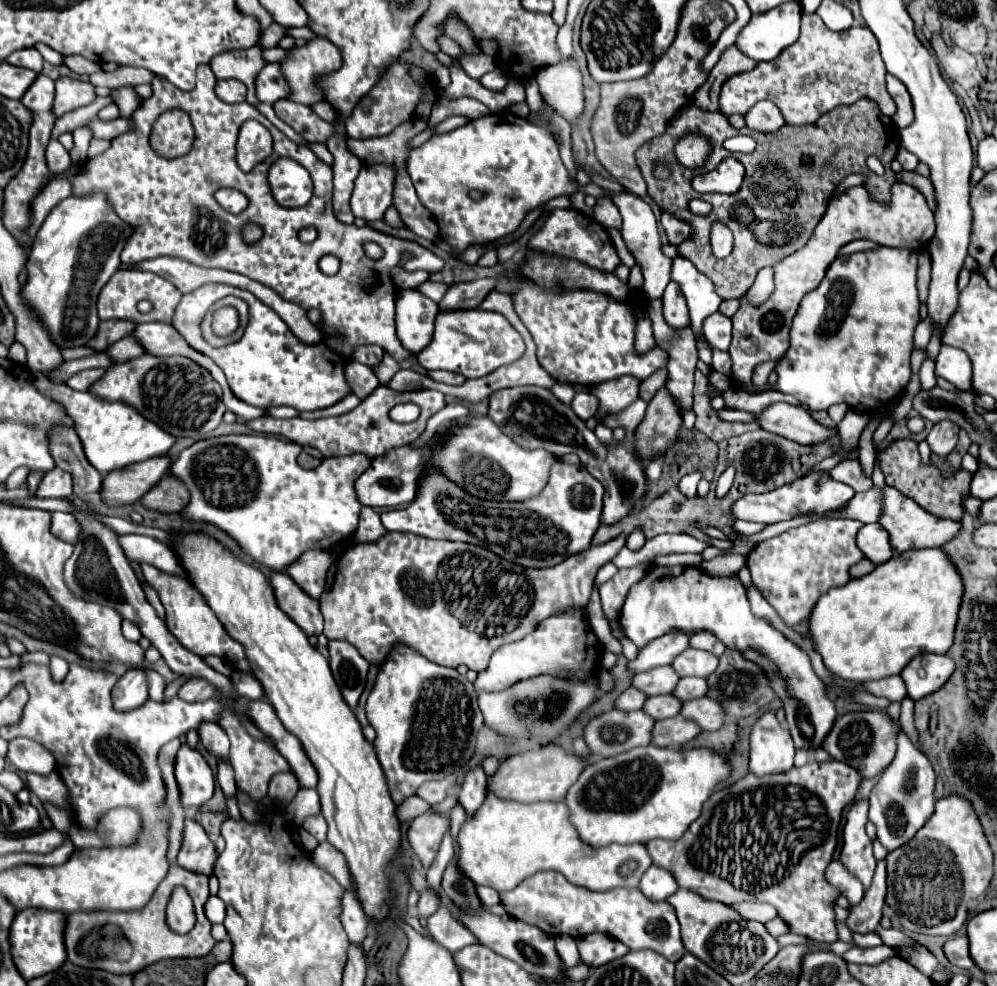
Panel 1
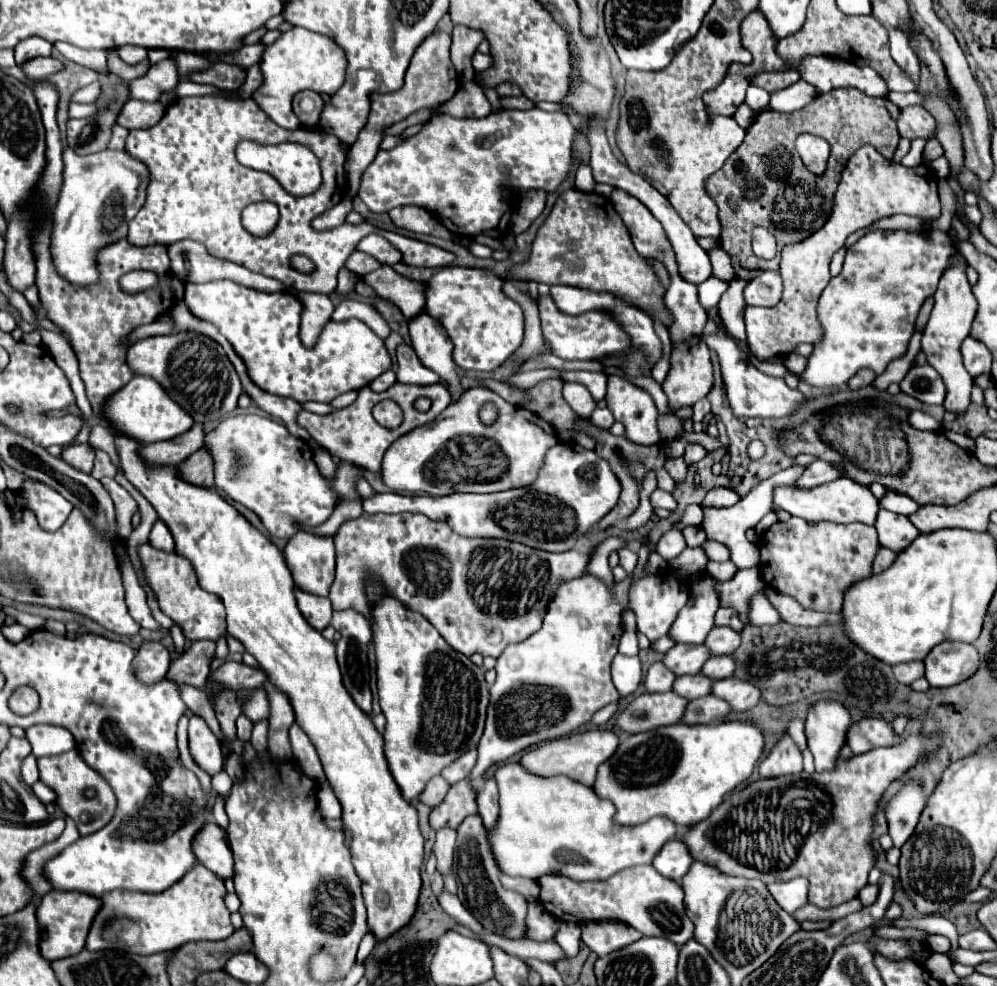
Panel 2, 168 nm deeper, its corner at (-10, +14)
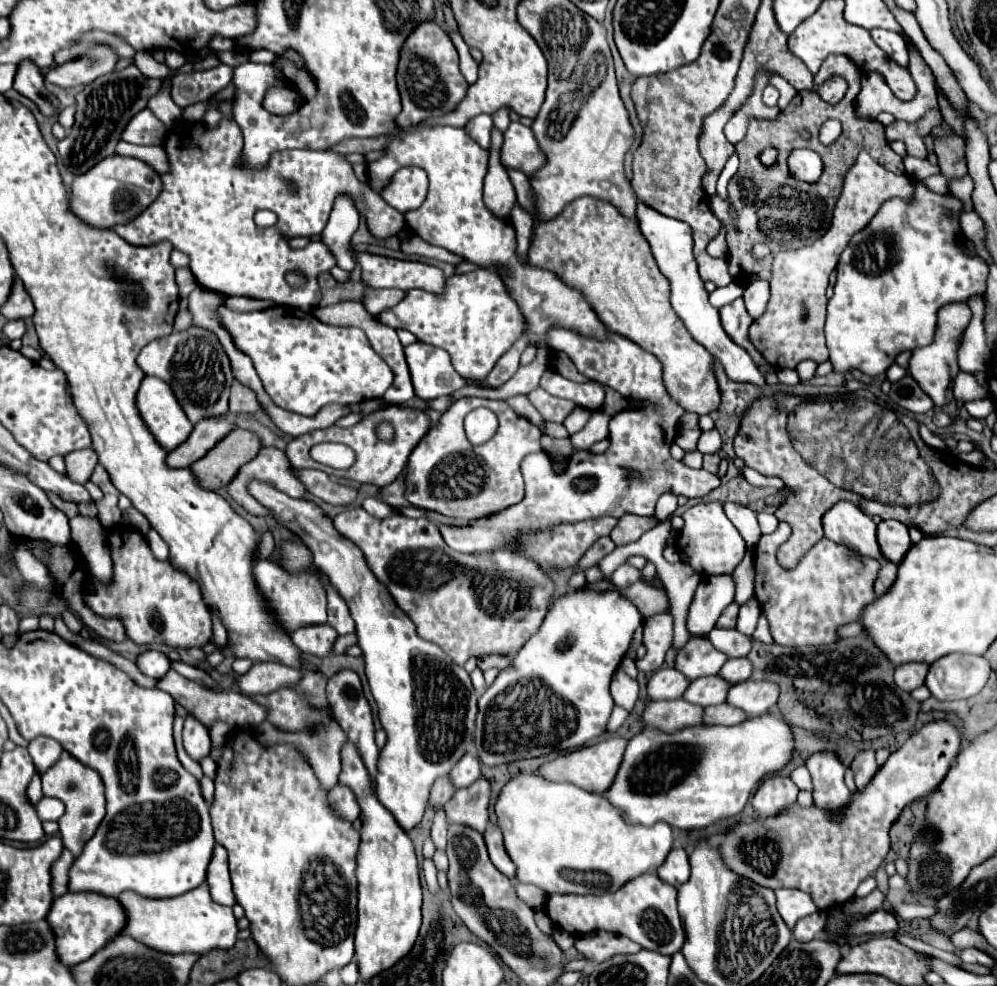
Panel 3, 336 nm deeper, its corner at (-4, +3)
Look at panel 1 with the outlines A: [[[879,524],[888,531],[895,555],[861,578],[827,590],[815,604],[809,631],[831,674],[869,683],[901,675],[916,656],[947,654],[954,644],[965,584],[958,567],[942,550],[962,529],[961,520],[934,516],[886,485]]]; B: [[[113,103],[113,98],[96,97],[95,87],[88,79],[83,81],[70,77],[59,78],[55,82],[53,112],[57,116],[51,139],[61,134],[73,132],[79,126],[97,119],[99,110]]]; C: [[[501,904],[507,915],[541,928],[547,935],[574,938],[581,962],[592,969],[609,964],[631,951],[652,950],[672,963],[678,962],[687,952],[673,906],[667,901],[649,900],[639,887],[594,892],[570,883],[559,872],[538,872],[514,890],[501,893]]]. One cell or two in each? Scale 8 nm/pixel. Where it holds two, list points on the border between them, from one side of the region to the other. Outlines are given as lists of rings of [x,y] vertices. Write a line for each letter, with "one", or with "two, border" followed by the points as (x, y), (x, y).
A: two, border (941, 547), (907, 549), (900, 553), (895, 553)
B: two, border (96, 98), (76, 108), (57, 117)
C: two, border (575, 939), (587, 933), (603, 932), (619, 939), (630, 951)

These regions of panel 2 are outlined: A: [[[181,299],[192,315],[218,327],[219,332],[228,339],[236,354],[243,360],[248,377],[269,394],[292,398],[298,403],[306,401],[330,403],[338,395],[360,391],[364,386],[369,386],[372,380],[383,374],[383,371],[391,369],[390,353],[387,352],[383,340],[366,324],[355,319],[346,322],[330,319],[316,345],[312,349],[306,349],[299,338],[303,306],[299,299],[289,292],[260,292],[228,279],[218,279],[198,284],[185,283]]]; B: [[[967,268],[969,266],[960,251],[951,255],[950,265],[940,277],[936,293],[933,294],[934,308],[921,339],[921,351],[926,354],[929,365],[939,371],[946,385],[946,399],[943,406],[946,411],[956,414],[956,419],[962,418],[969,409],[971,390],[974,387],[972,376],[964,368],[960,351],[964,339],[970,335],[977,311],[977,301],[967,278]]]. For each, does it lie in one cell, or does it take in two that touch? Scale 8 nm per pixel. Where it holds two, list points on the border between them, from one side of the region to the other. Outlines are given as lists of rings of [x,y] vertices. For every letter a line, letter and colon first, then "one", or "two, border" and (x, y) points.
A: one
B: one

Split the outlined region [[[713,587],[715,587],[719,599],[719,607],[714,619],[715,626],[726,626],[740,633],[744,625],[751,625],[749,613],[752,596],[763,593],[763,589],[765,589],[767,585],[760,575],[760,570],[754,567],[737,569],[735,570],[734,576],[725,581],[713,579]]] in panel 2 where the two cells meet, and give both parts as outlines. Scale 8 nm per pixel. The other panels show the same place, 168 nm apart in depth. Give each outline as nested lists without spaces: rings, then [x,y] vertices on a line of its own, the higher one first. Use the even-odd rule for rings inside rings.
[[[757,567],[735,570],[732,578],[721,581],[713,579],[718,593],[719,607],[730,608],[737,613],[744,625],[751,625],[749,618],[752,596],[763,593],[767,587]]]
[[[718,607],[718,611],[715,614],[714,624],[715,626],[726,626],[739,633],[744,627],[744,624],[739,620],[737,613],[730,608],[724,607]]]

